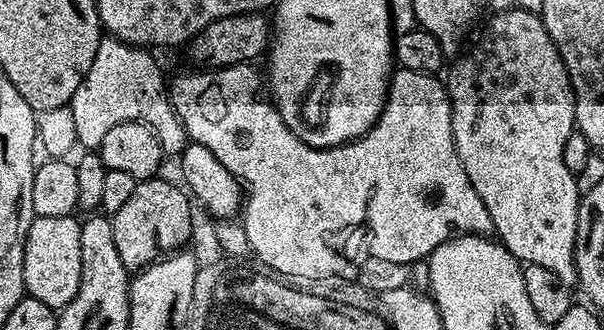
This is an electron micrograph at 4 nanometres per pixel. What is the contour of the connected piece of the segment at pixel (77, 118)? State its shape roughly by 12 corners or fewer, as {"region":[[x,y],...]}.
{"region":[[101,40],[68,99],[79,148],[134,121],[149,50]]}

